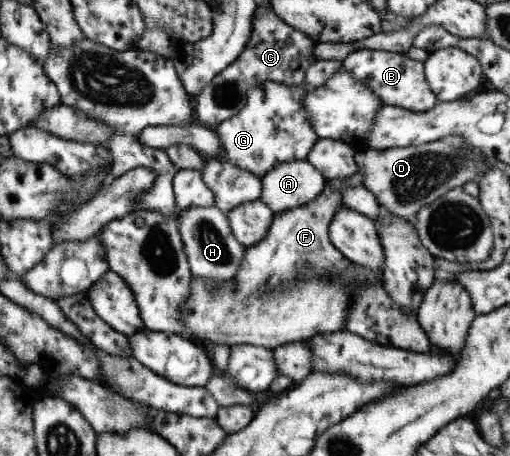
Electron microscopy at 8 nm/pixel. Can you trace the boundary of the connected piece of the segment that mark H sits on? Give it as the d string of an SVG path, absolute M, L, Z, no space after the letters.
M216 206L182 209L178 215L178 230L194 278L211 280L218 285L218 282L226 282L235 277L247 248L234 237L225 212Z

